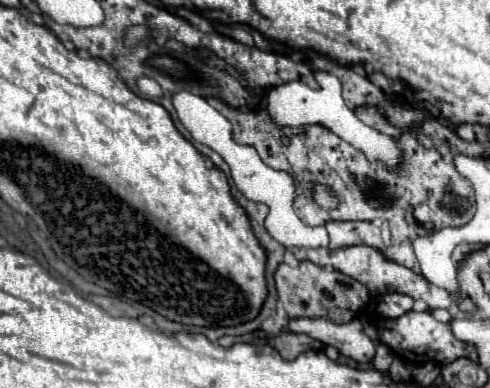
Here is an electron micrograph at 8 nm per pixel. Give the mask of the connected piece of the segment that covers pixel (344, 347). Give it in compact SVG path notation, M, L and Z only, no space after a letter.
M301 319L289 323L293 333L305 333L313 339L323 341L325 345L333 345L341 351L343 357L349 357L361 365L373 363L375 343L365 335L361 321L351 321L345 325L333 325L333 321L313 321Z

